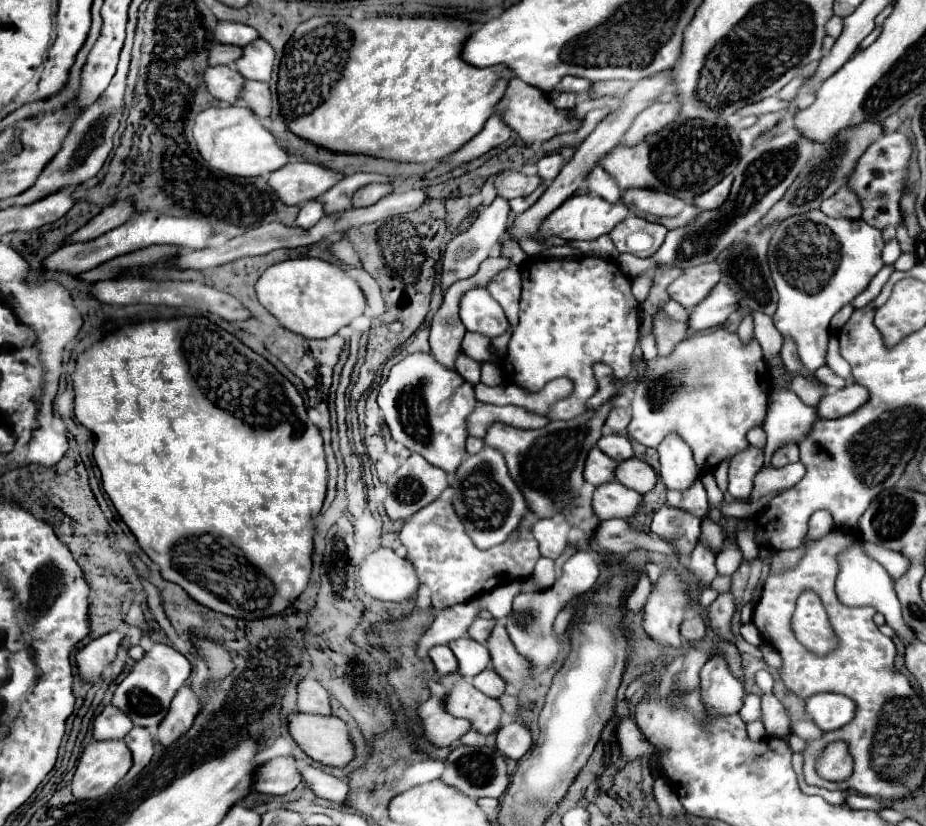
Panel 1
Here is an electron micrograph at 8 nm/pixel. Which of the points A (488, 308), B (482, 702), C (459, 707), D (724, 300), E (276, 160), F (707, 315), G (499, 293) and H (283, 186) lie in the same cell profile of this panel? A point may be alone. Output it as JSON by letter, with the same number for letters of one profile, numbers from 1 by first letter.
{"A":1,"B":2,"C":2,"D":3,"E":4,"F":3,"G":5,"H":6}

